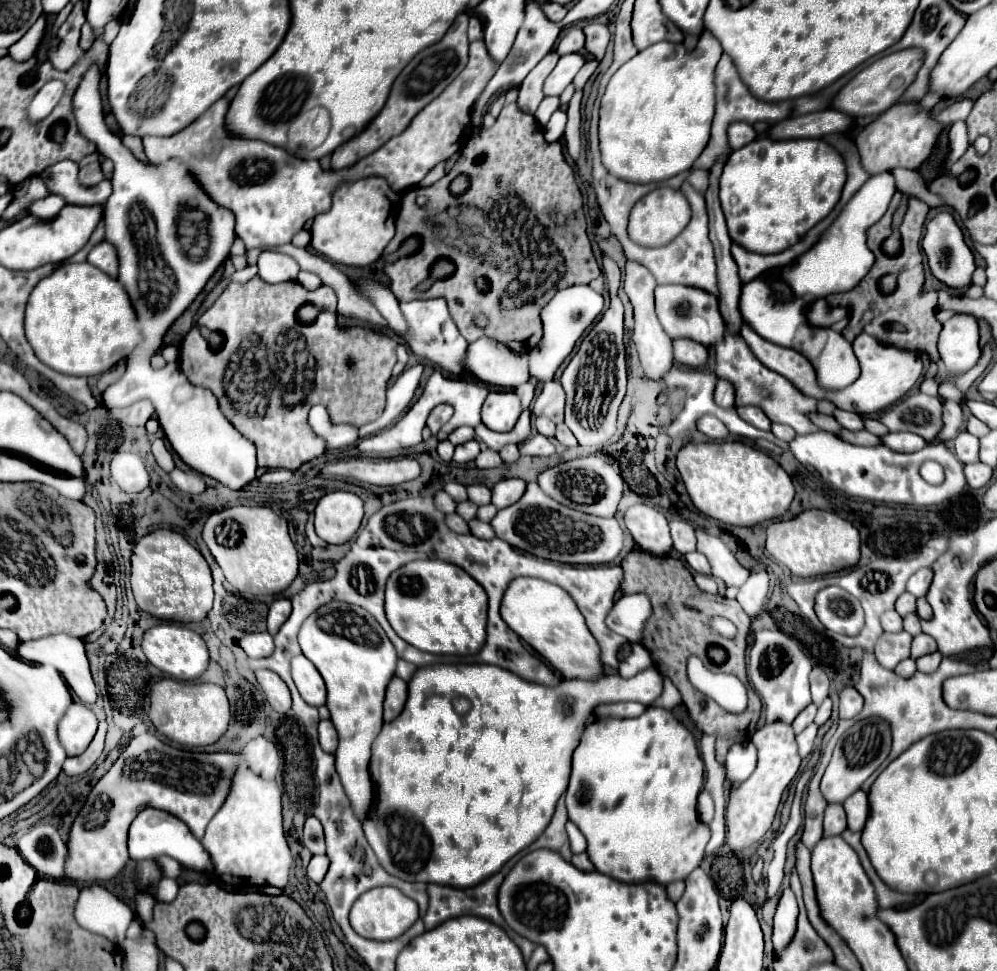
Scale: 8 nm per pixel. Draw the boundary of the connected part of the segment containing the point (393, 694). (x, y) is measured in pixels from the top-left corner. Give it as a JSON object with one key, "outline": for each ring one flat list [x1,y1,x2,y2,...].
{"outline":[[393,676,385,694,385,722,391,722,393,718,397,718,397,714,405,706,405,700,407,700,407,682]]}

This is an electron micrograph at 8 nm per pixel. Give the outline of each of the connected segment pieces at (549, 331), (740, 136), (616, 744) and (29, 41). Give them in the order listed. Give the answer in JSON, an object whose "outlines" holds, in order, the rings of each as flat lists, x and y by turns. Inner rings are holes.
{"outlines":[[[569,286,559,290,541,310,543,336,535,348,529,350,529,374,537,382,553,380,561,362,571,354,575,342,581,338,585,328,601,314,603,296,595,292,591,286]],[[733,122,729,128,727,128,727,140,729,140,729,146,733,150,737,148,743,148,745,144,749,144,751,140,755,140,755,130,751,124,747,122]],[[650,706,637,718,591,722,573,756,565,804,569,820,575,822,587,838,587,854,595,864,595,870,621,882,655,880,659,884,669,884,687,878,703,860,703,850,711,836,709,826,697,816,697,796,703,788,703,772,703,760,693,734,671,714,671,710]],[[39,18,39,20,31,26,31,30,29,30,19,42,15,42,15,44,9,48,9,56,11,56,13,60,31,58,31,56,35,54,35,50,37,50,37,44,39,44,41,36,43,36,43,28,45,28,45,18]]]}

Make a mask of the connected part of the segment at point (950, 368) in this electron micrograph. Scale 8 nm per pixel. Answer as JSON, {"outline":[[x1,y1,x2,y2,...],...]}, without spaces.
{"outline":[[955,314,943,324,937,349,947,372,961,374,977,364,981,356,979,339,979,324,969,314]]}

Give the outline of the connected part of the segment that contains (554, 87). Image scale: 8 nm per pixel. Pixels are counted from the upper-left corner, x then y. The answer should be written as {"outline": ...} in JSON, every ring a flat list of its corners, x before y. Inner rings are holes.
{"outline":[[581,54,561,56,557,66,553,68,553,72,547,76,547,82,543,84,545,96,559,96,565,90,565,86,575,78,575,74,583,66,583,62,585,62,585,56,581,56]]}

